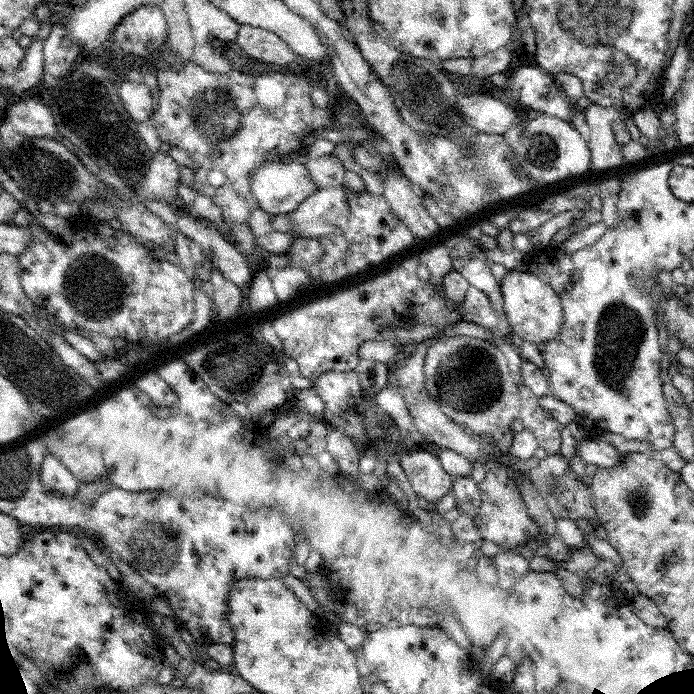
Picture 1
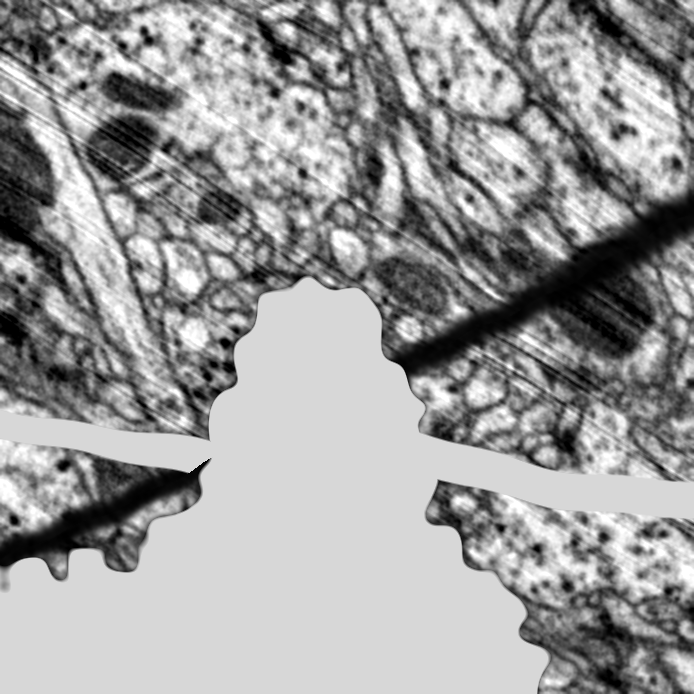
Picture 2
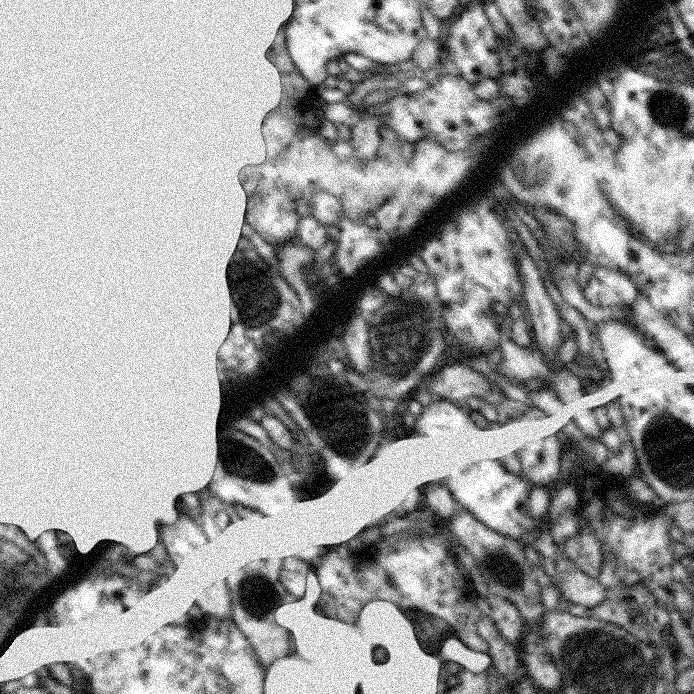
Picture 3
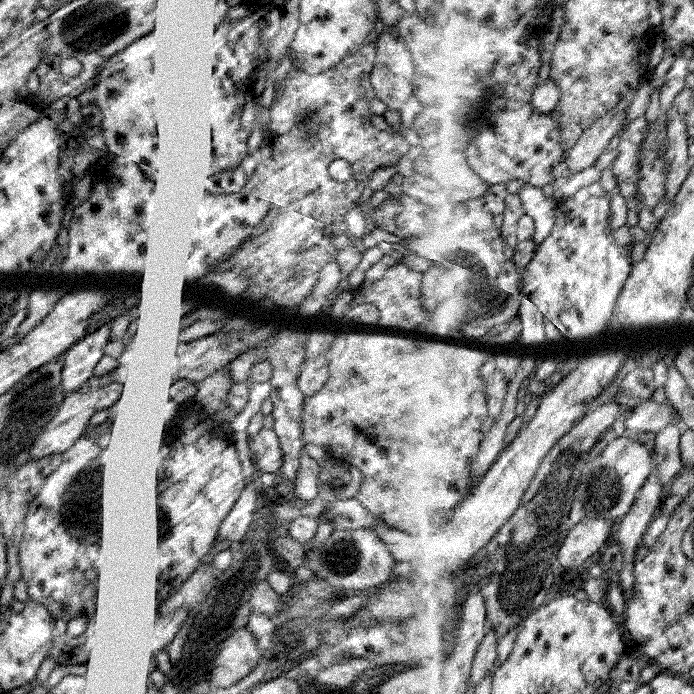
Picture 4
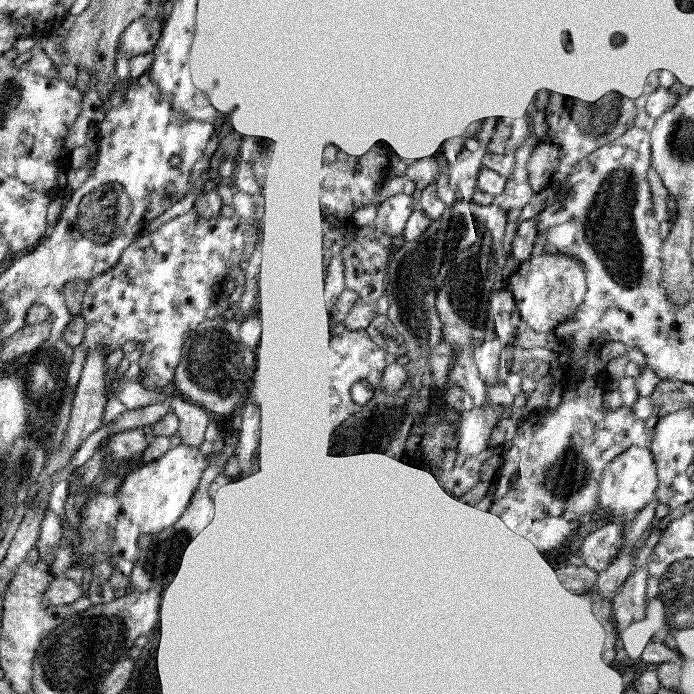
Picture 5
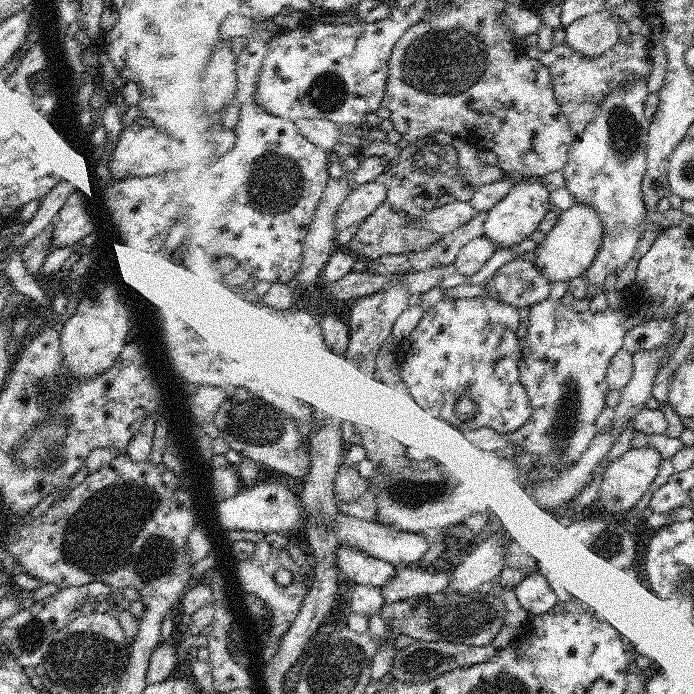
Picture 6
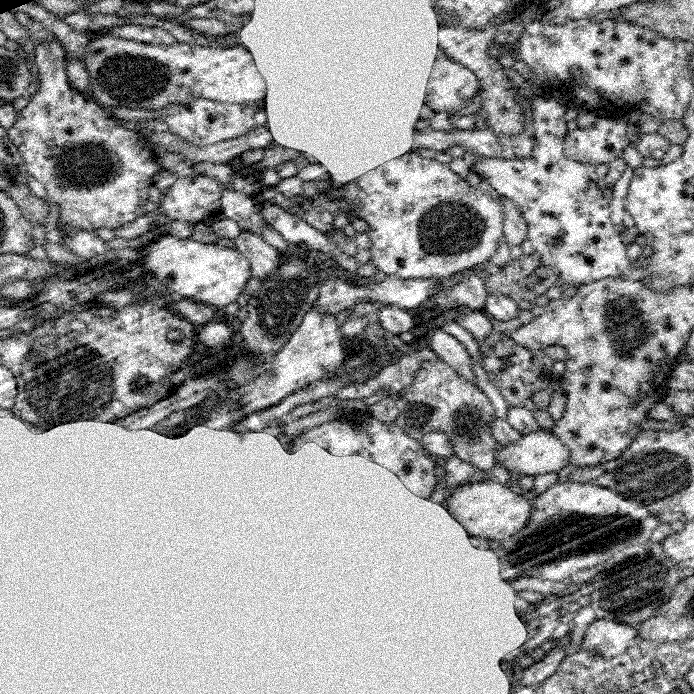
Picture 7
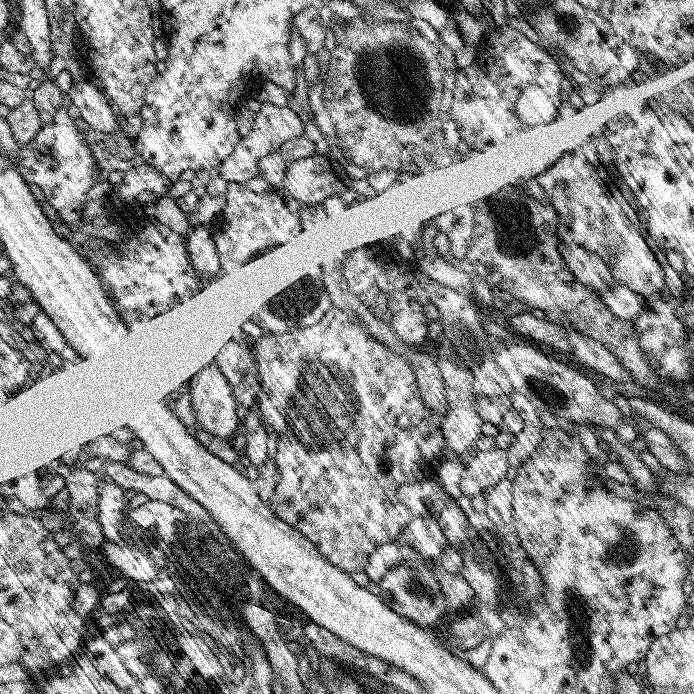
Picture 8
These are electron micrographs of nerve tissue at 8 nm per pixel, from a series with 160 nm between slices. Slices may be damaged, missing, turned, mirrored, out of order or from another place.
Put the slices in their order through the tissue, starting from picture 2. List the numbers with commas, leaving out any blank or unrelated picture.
2, 8, 4, 1, 5, 3, 7, 6

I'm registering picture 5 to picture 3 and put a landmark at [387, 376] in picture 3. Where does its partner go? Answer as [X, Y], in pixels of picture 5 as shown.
[245, 413]

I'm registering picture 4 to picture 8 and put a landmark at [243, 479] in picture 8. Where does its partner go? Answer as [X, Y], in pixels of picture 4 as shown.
[520, 422]

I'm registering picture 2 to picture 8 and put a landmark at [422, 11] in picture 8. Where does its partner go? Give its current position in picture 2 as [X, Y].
[664, 287]

